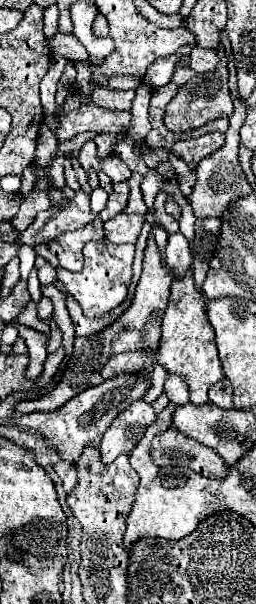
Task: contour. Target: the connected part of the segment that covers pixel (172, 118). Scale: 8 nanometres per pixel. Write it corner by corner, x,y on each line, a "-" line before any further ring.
217,47
217,55
219,55
219,65
215,71
211,73
203,73
193,77
189,83
181,85
177,95
171,99
171,103
167,105
165,111
165,127
169,131
191,131
201,127
207,121
213,121
217,117
223,115
231,115
233,113
233,99
229,93
229,71
227,71
227,55
223,51
223,47

